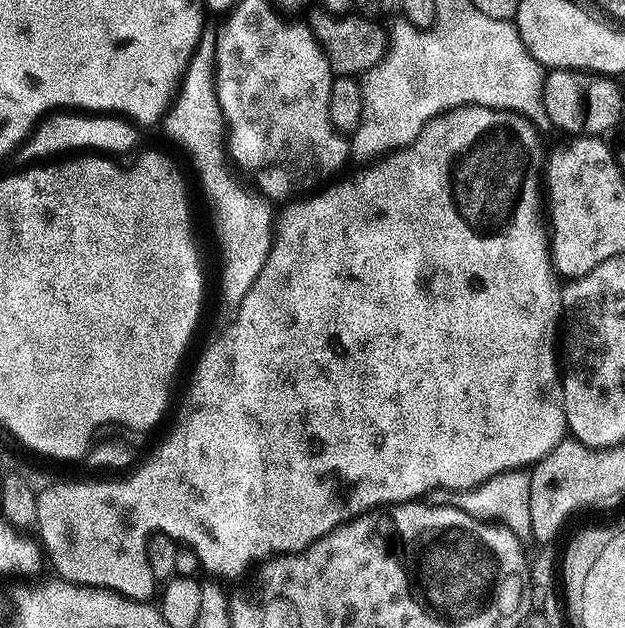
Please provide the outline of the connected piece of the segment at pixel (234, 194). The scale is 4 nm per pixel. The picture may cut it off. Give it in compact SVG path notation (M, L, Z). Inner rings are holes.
M202 29L196 52L185 69L170 108L162 117L166 134L189 154L201 190L210 205L213 232L221 252L219 294L227 318L232 317L243 296L263 270L275 239L275 212L269 200L254 191L247 192L227 170L229 162L224 145L224 118L214 88L213 60L217 47L216 31Z

